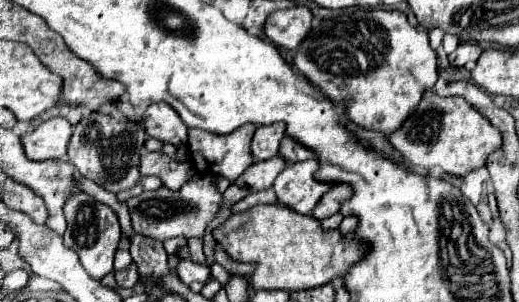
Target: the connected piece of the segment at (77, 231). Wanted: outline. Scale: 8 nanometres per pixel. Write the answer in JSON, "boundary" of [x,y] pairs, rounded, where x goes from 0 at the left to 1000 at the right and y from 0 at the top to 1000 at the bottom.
{"boundary":[[[160,632],[145,639],[121,699],[129,719],[129,765],[121,778],[121,805],[152,844],[164,897],[179,924],[195,930],[206,904],[218,897],[218,851],[222,851],[225,811],[233,791],[233,752],[229,752],[225,712],[218,705],[214,685],[183,666],[179,652],[171,652]]]}

